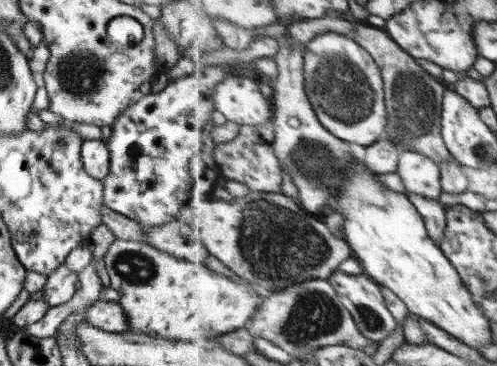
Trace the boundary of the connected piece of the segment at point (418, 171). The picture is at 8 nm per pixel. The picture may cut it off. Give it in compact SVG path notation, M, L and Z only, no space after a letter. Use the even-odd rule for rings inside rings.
M417 150L403 152L397 172L403 177L407 193L421 193L424 197L438 200L444 192L441 164Z

